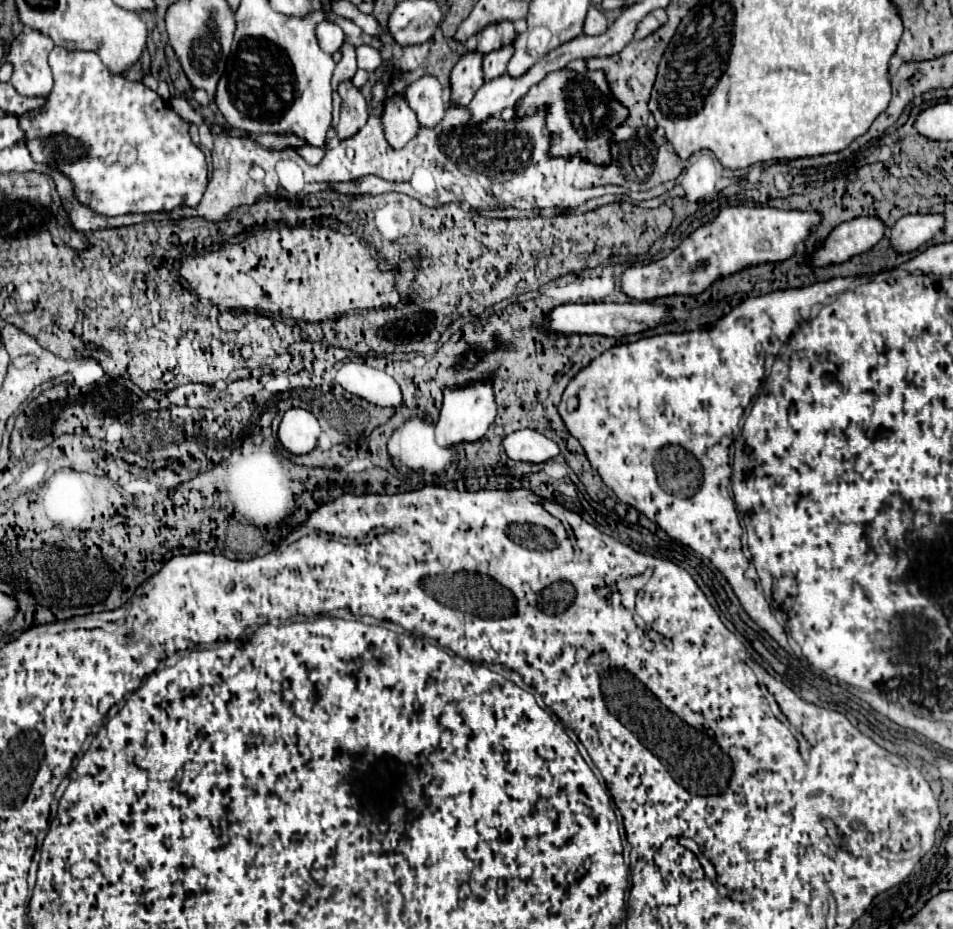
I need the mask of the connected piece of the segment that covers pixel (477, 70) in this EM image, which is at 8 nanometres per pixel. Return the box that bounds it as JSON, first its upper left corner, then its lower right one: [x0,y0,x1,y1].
[452,52,484,106]

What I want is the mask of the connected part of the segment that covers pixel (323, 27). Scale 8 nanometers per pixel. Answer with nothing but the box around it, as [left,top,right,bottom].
[316,22,344,54]

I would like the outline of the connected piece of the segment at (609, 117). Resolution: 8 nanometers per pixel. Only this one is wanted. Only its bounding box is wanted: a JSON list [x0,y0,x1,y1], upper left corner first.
[516,70,628,164]

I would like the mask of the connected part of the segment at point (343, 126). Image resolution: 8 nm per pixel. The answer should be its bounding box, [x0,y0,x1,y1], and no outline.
[336,80,368,138]

